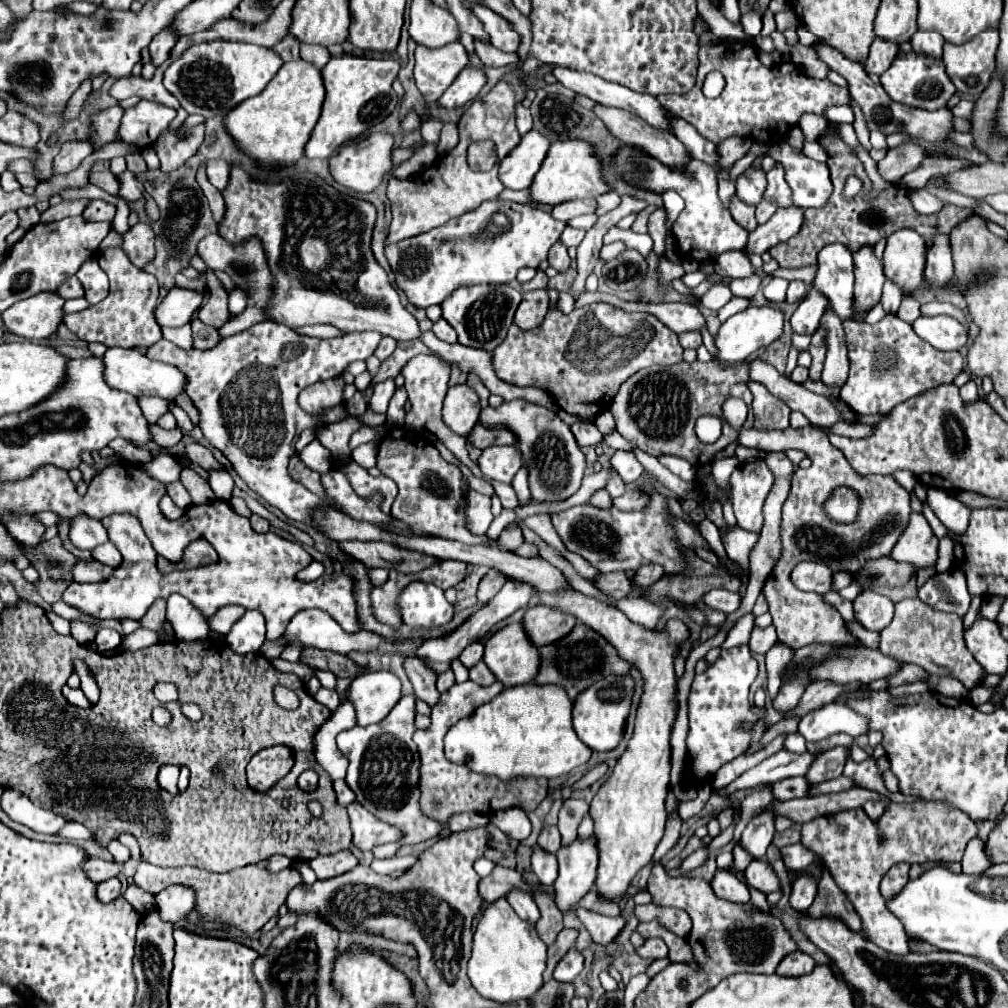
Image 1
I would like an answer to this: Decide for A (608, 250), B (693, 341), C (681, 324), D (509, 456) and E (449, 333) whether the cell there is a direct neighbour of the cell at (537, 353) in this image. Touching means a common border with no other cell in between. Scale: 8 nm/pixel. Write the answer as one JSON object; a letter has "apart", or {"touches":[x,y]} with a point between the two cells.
{"A":"apart","B":{"touches":[679,341]},"C":{"touches":[630,312]},"D":"apart","E":"apart"}

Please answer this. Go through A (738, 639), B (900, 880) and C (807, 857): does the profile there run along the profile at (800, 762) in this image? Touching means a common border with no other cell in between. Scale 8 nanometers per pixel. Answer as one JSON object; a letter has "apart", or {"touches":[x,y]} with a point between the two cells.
{"A":"apart","B":"apart","C":"apart"}

